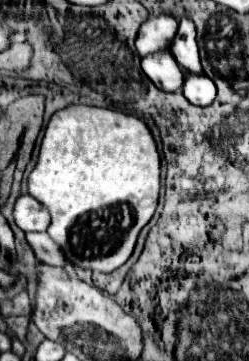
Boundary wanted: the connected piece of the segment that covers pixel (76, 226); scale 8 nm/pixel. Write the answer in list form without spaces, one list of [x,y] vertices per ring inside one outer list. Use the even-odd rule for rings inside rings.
[[[83,104],[67,106],[51,116],[39,162],[29,176],[29,194],[41,200],[51,212],[49,236],[63,248],[73,266],[91,268],[93,272],[113,272],[129,260],[141,228],[155,214],[159,188],[161,156],[149,126],[133,114]]]

